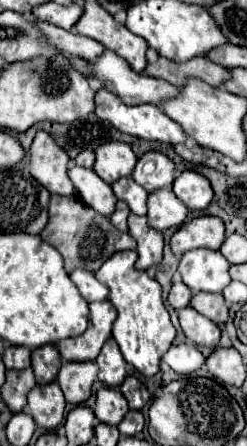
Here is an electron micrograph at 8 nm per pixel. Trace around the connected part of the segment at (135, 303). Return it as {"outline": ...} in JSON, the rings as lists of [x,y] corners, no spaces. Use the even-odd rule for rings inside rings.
{"outline":[[[135,251],[113,253],[99,267],[99,271],[95,271],[95,277],[109,287],[109,301],[117,309],[117,319],[113,323],[113,337],[121,347],[125,361],[131,363],[145,377],[153,377],[159,371],[161,357],[167,353],[167,349],[175,339],[175,327],[163,305],[161,285],[145,271],[135,269],[135,261],[137,261]]]}

